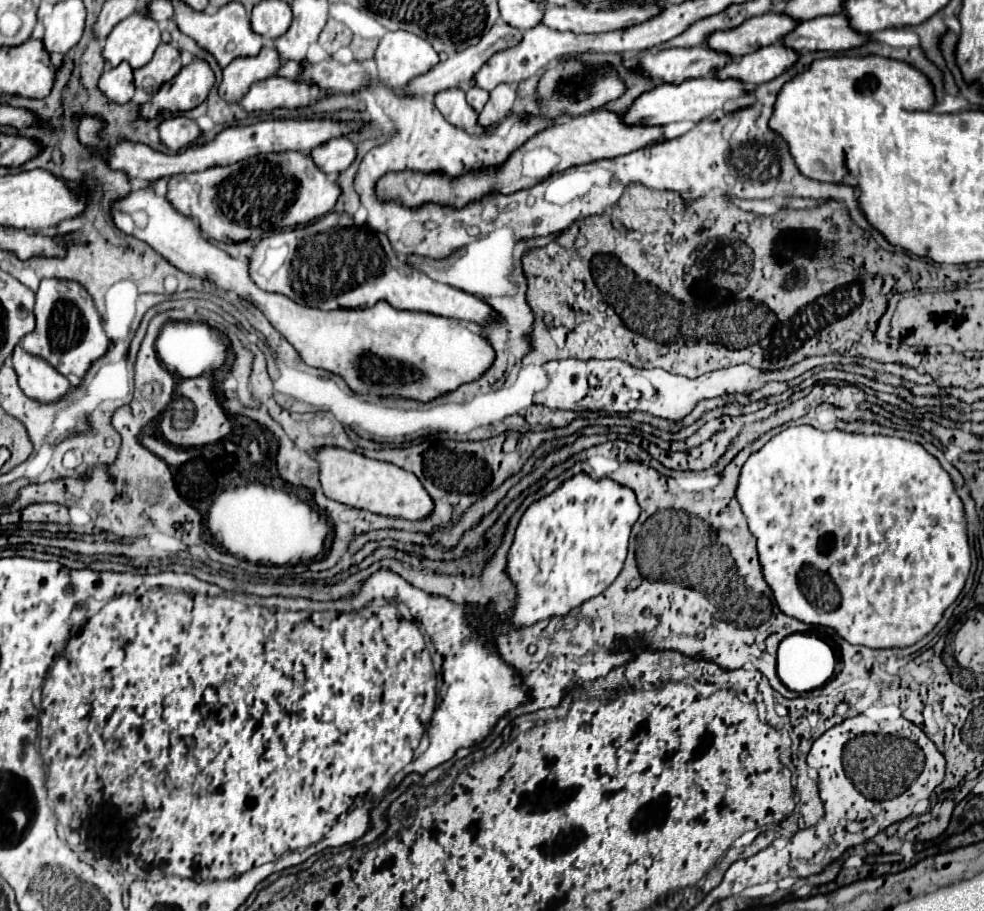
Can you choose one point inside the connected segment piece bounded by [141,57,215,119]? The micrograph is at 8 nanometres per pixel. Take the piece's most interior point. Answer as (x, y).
(192, 84)

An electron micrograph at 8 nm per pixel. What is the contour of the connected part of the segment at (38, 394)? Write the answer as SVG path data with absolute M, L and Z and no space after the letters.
M17 345L13 351L13 369L17 373L19 387L31 399L51 403L61 399L69 389L67 377L63 377L45 359L23 351L21 345Z

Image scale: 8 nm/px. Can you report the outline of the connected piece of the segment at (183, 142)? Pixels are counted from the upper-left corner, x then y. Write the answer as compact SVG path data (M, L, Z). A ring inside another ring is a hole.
M183 115L169 117L169 119L161 121L161 125L159 125L159 139L171 151L179 151L179 149L191 145L199 137L199 133L201 133L201 129L197 127L197 123Z

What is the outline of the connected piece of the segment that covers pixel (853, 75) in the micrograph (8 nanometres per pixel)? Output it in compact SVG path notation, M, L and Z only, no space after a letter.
M879 55L823 57L781 87L769 117L769 129L789 145L795 167L805 177L839 183L847 175L841 147L847 131L875 123L887 109L932 113L933 103L935 95L927 77L903 61Z

